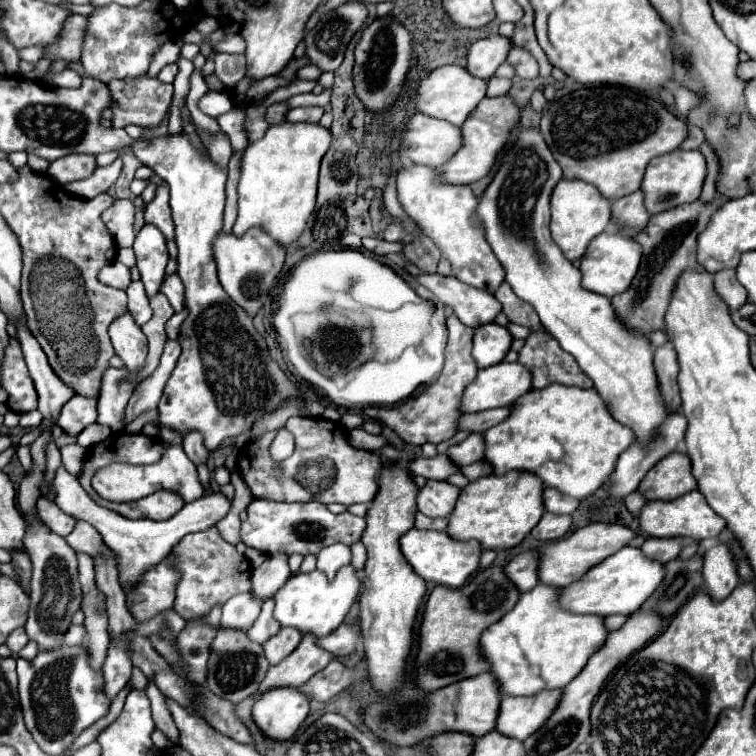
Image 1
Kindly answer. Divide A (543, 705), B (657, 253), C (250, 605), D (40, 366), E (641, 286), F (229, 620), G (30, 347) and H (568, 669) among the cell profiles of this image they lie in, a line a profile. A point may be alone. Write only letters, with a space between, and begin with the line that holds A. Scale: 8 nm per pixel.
A
B E
C F
D G
H

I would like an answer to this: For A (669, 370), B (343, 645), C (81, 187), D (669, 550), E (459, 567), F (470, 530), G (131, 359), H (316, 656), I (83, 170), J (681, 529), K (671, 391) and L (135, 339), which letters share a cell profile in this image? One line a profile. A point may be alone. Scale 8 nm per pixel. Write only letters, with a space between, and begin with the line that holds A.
A K
B
C
D
E
F
G L
H
I
J

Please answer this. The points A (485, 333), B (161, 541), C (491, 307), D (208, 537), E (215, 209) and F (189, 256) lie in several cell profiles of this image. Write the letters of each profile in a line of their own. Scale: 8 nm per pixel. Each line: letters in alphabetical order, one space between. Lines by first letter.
A
B
C
D
E F

